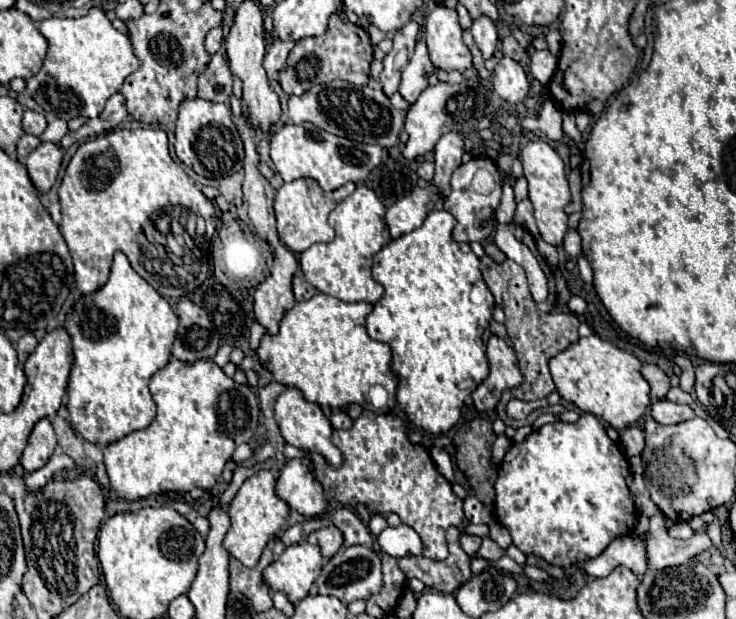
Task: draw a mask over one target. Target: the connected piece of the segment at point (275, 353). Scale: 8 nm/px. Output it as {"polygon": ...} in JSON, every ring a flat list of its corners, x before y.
{"polygon":[[316,294,310,300,298,302,288,310,288,314,280,322,280,330,276,336,262,336,260,342,260,362,268,366,274,380,284,386,298,388,308,402,328,406,328,408,342,408,348,404,368,404,368,390,374,384,380,384,388,390,388,408,396,406,396,390,398,390,398,374,392,370,392,352,388,346,374,342,366,332,366,316,372,312,370,302,342,302,328,294]]}

